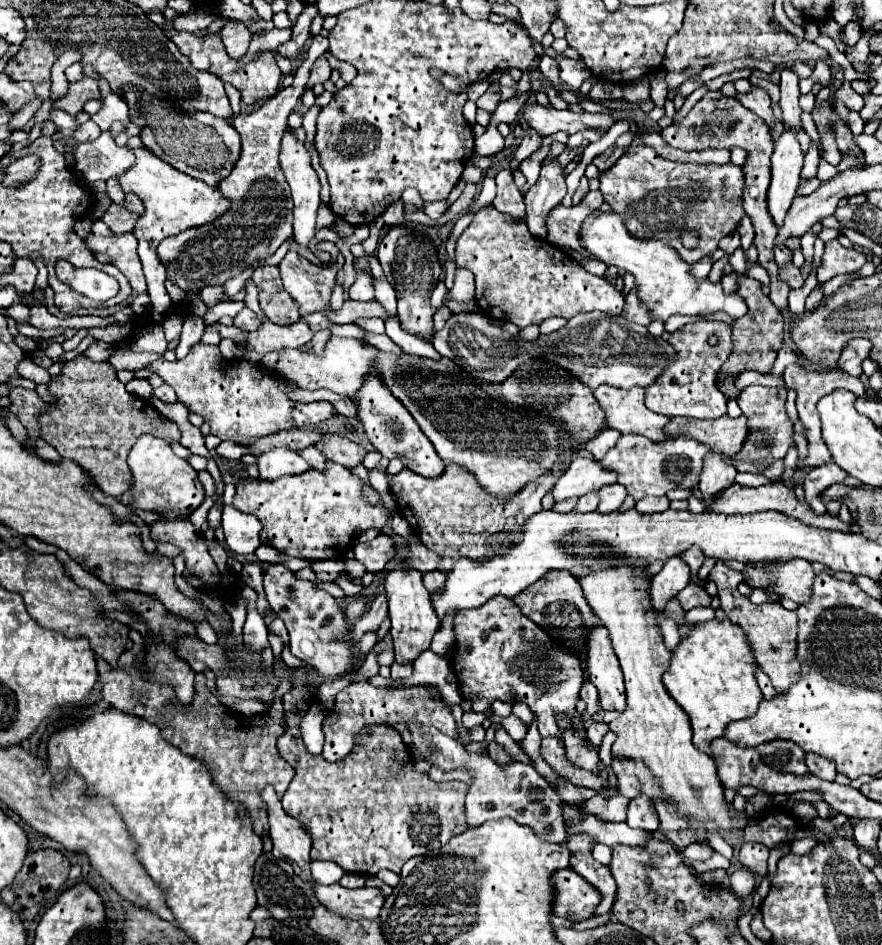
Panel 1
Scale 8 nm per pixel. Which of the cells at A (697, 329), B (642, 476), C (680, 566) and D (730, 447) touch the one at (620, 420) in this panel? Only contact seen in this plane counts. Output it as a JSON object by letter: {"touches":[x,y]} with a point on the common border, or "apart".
{"A":{"touches":[650,408]},"B":{"touches":[645,436]},"C":"apart","D":{"touches":[664,427]}}

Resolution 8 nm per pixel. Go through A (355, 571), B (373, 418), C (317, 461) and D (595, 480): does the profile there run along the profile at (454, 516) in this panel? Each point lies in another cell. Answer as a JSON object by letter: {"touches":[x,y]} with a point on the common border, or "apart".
{"A":"apart","B":{"touches":[422,475]},"C":"apart","D":{"touches":[555,482]}}

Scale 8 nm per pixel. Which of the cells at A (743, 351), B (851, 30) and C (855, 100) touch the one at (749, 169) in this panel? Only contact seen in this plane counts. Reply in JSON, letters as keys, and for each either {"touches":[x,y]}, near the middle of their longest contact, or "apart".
{"A":{"touches":[775,306]},"B":"apart","C":"apart"}

